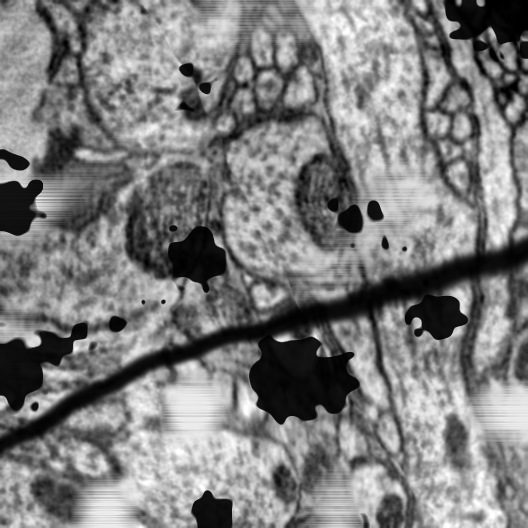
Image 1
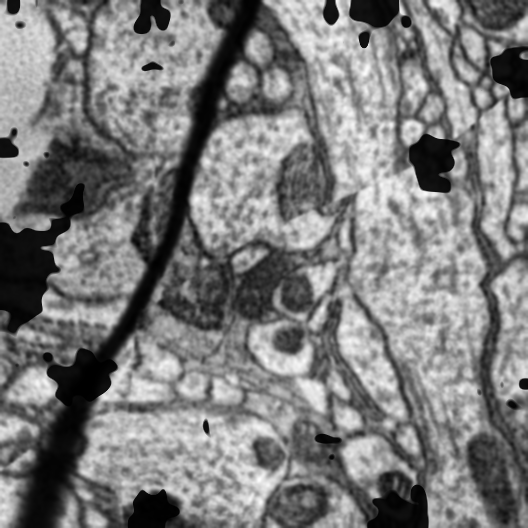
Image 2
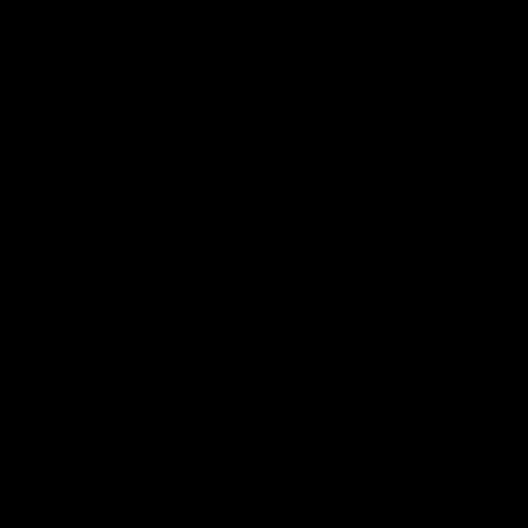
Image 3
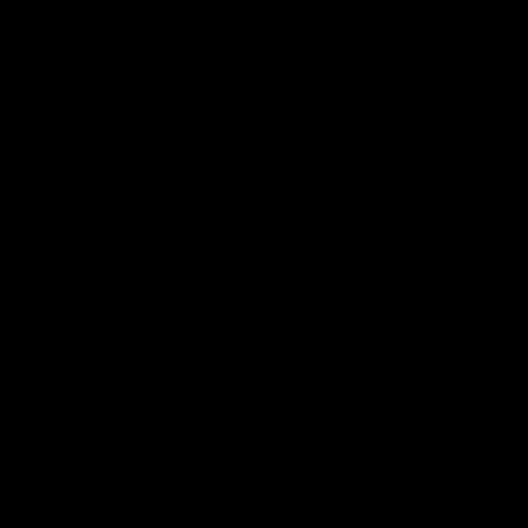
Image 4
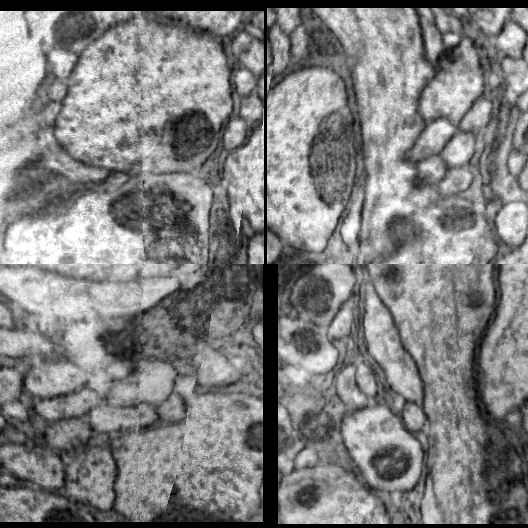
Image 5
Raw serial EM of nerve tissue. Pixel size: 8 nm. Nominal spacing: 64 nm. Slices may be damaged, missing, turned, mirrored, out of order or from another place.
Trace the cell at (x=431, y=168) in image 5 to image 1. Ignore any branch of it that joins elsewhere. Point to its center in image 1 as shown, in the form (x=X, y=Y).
(x=450, y=151)

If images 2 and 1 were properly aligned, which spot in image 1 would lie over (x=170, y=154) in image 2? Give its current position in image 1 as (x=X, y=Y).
(x=159, y=155)

